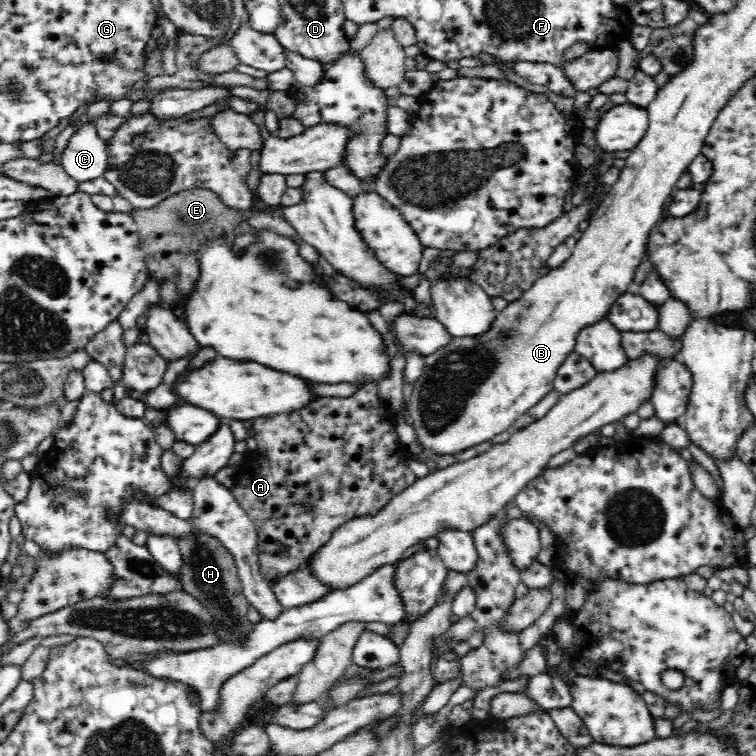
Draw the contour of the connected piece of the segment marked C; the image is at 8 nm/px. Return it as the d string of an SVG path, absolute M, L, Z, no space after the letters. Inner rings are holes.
M94 120L82 125L61 154L65 172L78 183L103 177L107 162L106 140L99 137Z

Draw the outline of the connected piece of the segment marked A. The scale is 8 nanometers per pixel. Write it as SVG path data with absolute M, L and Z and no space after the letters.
M375 383L364 385L346 398L321 397L288 415L256 418L252 429L257 448L248 450L235 466L236 481L227 489L256 527L259 571L270 582L306 564L344 522L374 517L396 493L417 479L408 469L412 455L396 433L396 412L380 399Z

